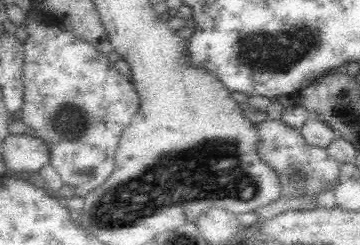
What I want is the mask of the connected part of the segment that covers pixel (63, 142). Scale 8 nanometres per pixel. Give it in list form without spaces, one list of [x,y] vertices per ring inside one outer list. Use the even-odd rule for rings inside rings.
[[[43,17],[40,19],[27,19],[23,29],[27,32],[27,39],[22,43],[24,48],[24,58],[22,59],[22,86],[24,100],[20,107],[21,119],[26,126],[32,127],[34,133],[41,139],[45,140],[45,143],[49,146],[49,152],[51,152],[50,162],[62,178],[64,185],[71,187],[76,196],[83,197],[92,189],[99,187],[99,184],[103,183],[114,170],[114,153],[117,149],[119,138],[121,137],[123,130],[129,125],[133,115],[135,115],[139,109],[139,96],[136,94],[130,78],[125,77],[118,72],[115,64],[109,61],[107,55],[99,53],[99,51],[95,49],[95,46],[88,43],[86,40],[82,40],[69,31],[65,31],[62,27],[59,27],[59,25],[47,21]]]

